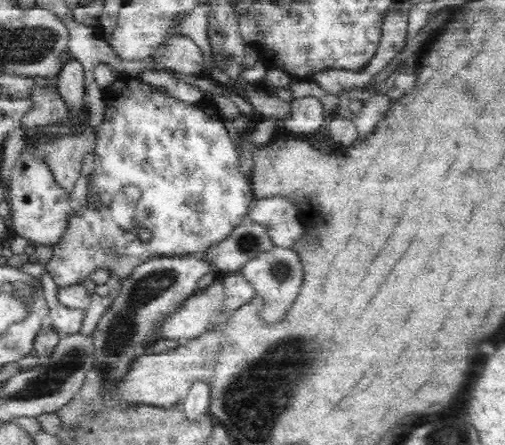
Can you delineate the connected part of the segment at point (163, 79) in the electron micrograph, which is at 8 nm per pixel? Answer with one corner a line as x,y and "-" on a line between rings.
166,70
142,71
137,75
137,81
147,83
149,86
160,87
166,90
170,97
190,104
202,102
201,92
197,87
183,82
177,74

